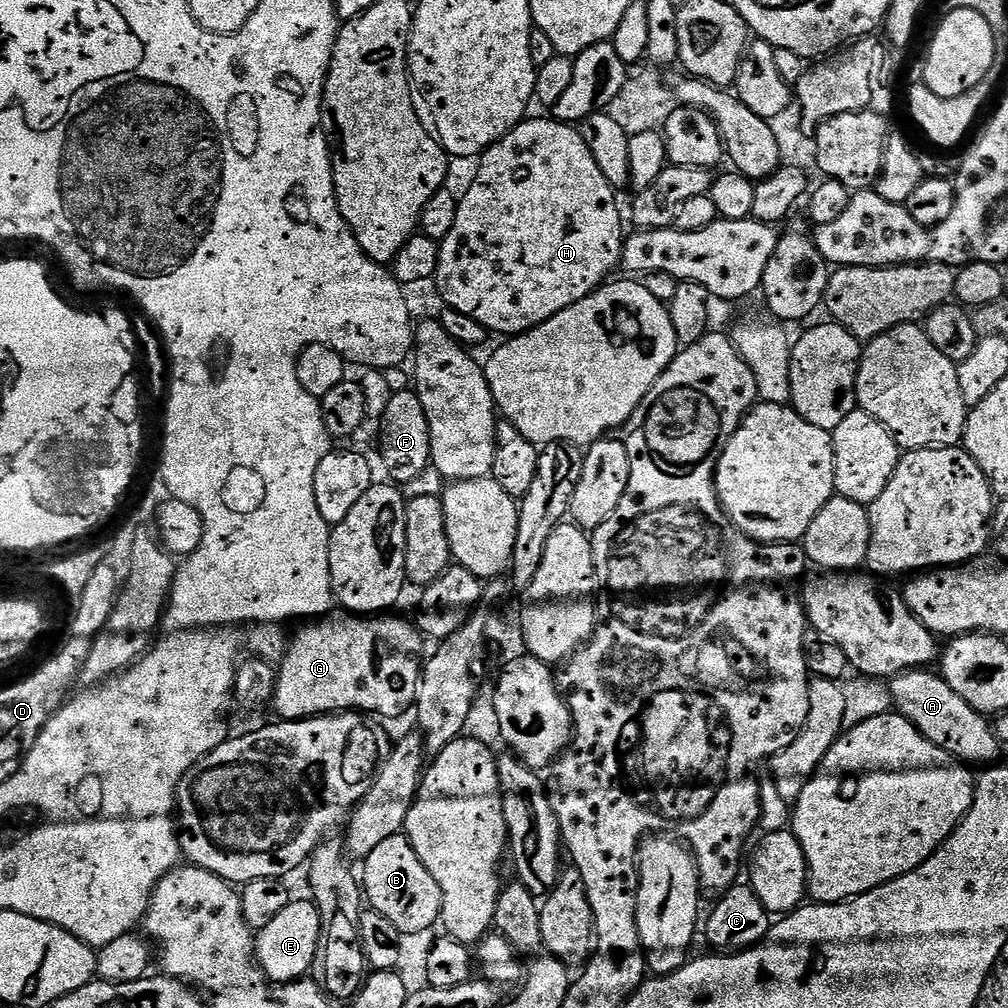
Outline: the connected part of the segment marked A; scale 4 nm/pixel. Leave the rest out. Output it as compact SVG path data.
M913 670L891 677L888 692L892 695L893 709L901 716L905 716L927 740L934 742L934 746L946 750L965 765L995 765L1001 759L999 756L1002 745L992 731L991 723L979 712L975 712L964 699L958 698L958 694L950 690L943 675L933 672L932 670Z

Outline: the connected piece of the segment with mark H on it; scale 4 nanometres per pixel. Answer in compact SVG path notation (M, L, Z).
M555 118L532 119L521 120L518 127L511 128L497 144L490 145L479 157L480 165L476 168L476 177L473 178L472 185L465 190L464 196L462 192L459 197L458 218L454 218L454 227L450 229L450 234L446 234L444 240L439 241L438 270L434 277L440 291L441 301L447 307L469 315L474 322L480 323L489 333L501 332L501 337L504 338L518 336L531 328L537 328L542 322L554 318L554 314L574 306L579 300L586 298L594 289L605 283L613 275L611 272L621 263L626 239L624 224L620 221L620 208L616 205L617 189L613 188L610 182L606 182L606 174L598 170L598 162L594 154L590 154L590 146L586 146L579 127Z

